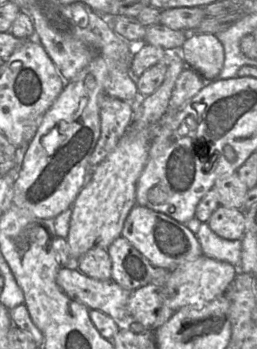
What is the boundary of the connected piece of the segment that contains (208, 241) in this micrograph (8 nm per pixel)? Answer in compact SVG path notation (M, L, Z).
M202 222L195 234L203 255L225 261L239 268L241 260L241 240L227 240L214 233L207 222Z

